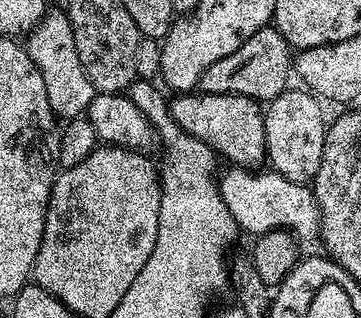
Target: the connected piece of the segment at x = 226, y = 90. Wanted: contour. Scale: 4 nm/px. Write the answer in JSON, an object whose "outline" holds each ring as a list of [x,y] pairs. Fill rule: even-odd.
{"outline":[[[266,26],[251,34],[251,38],[247,38],[247,42],[243,42],[243,46],[235,50],[235,54],[219,58],[215,66],[207,66],[207,70],[203,70],[199,88],[207,94],[235,94],[249,96],[258,102],[268,102],[290,87],[289,72],[291,76],[294,64],[289,43],[283,38],[283,34],[276,26]]]}

